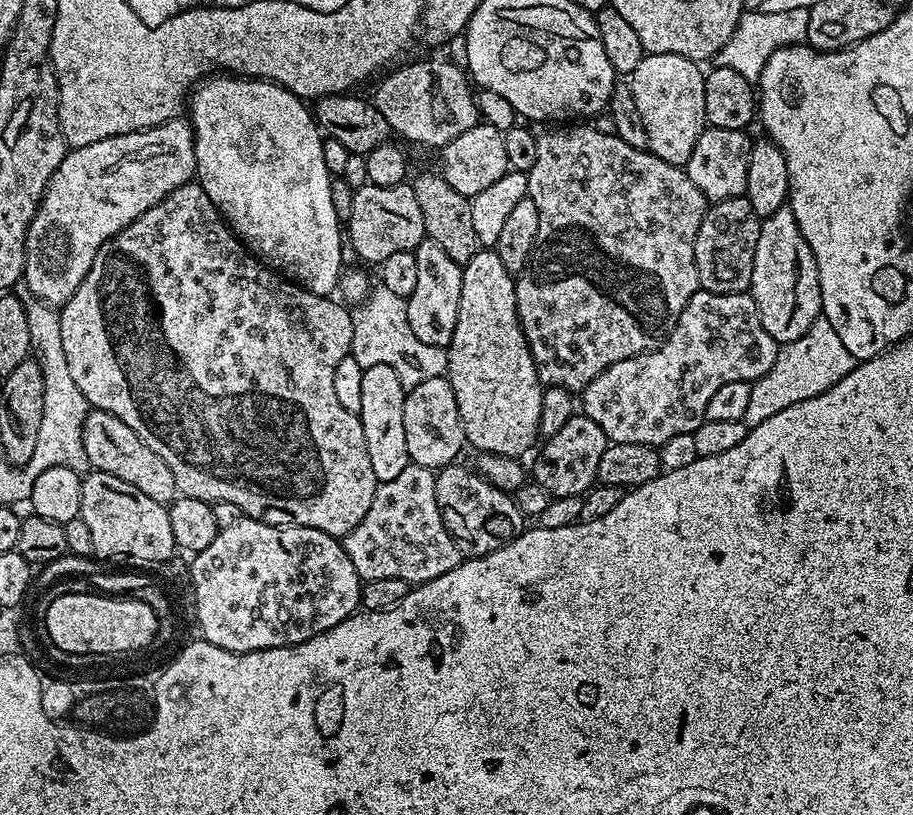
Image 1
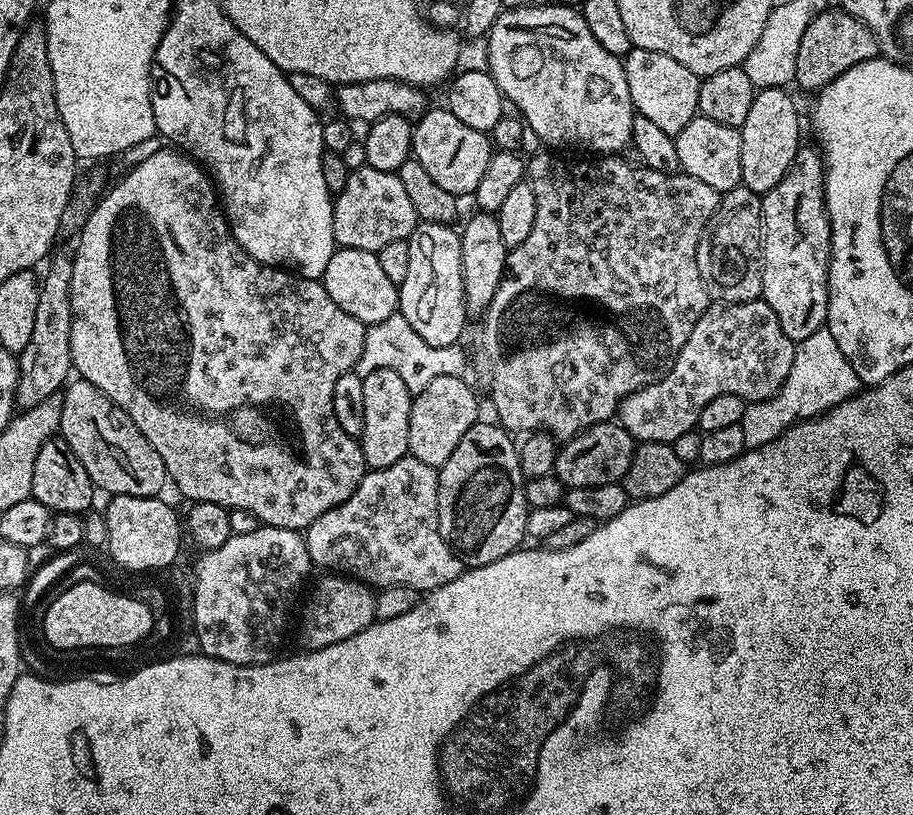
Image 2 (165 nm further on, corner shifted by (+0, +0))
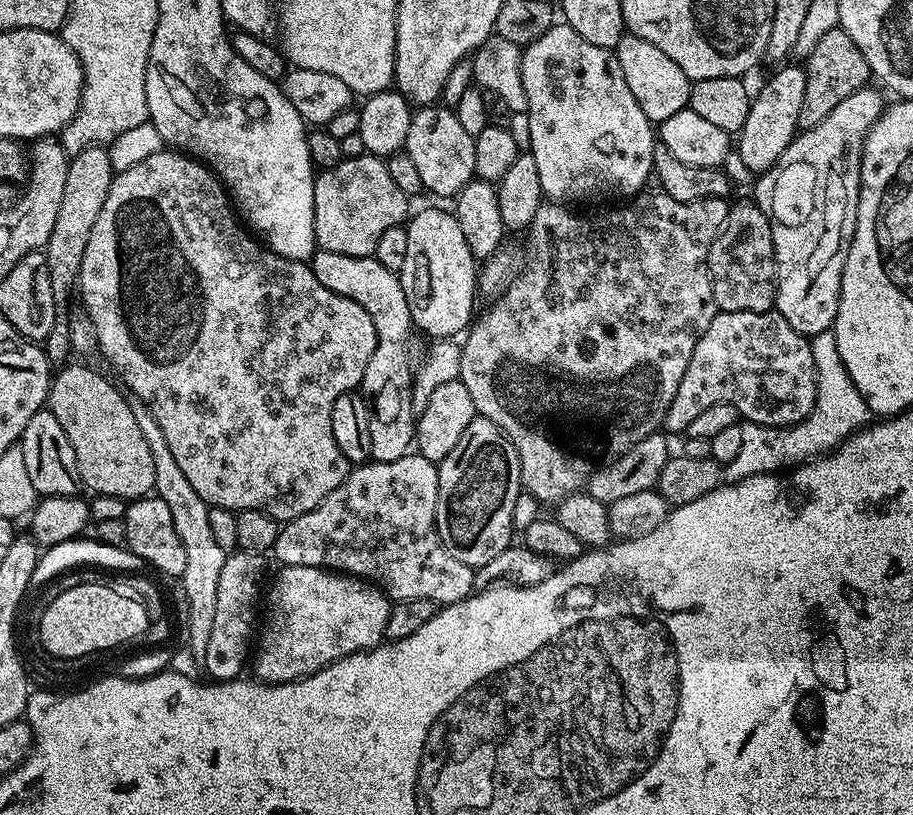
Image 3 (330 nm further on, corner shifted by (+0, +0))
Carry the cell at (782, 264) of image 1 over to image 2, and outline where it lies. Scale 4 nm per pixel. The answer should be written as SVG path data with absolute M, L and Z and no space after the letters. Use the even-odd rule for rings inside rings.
M801 147L799 154L794 158L794 162L786 174L786 178L782 178L782 182L778 182L778 186L774 186L774 190L763 193L763 204L761 206L764 257L764 265L762 266L762 290L764 295L762 298L770 306L770 310L774 310L774 314L778 314L778 322L782 322L782 330L786 330L788 337L797 342L815 336L820 328L825 327L828 318L828 263L832 257L832 231L830 230L830 218L826 210L826 198L824 197L824 157L815 147L812 148Z

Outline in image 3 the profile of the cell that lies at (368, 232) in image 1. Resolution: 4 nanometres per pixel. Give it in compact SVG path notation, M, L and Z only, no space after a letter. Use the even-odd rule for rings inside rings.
M365 154L358 158L344 159L336 168L325 168L314 182L314 234L317 249L346 254L347 256L372 256L382 234L391 228L399 228L409 219L409 197L398 190L394 178L390 178L387 163L381 157Z

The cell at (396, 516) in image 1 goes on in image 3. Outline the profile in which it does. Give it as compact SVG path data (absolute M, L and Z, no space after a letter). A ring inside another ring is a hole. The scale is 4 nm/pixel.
M409 454L398 458L394 462L369 462L353 467L348 473L348 477L331 492L325 500L314 510L302 514L298 518L287 521L281 527L278 534L278 542L274 542L271 555L277 556L284 566L314 566L315 568L326 568L343 572L350 576L358 576L361 580L369 581L383 590L393 601L409 600L410 598L430 598L438 606L453 604L459 600L465 600L467 596L473 595L475 584L475 571L466 562L458 562L450 550L442 542L438 534L436 525L436 507L438 506L438 474L436 473L437 465L419 454Z

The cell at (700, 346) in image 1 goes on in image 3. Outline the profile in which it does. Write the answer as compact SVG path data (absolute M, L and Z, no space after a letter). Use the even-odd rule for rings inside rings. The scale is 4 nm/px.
M773 310L771 312L722 312L706 326L706 334L694 346L694 354L690 354L690 362L686 366L686 374L682 374L682 382L678 382L678 394L674 394L674 402L670 402L670 410L664 415L663 431L687 433L690 422L702 414L702 410L715 404L734 406L737 417L749 424L761 424L771 428L791 428L802 422L814 410L816 405L816 359L812 353L809 337L801 336L786 318Z

